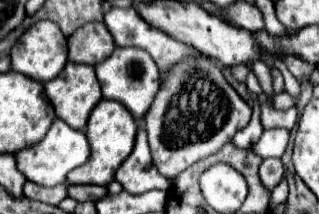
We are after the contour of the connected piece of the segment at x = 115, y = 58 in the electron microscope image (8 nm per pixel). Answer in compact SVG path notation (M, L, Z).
M134 46L132 48L114 48L114 52L108 56L108 60L96 64L94 68L96 68L96 76L100 80L104 98L126 106L136 122L144 120L144 116L154 100L154 94L160 88L160 70L158 70L156 62L152 60L152 56L146 50L134 48Z

